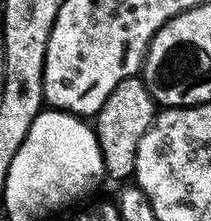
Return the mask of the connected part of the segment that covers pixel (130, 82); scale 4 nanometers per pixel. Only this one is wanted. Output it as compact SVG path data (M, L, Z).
M139 75L118 82L118 86L110 90L110 98L106 98L102 110L94 118L98 146L102 150L102 162L109 181L128 182L135 177L138 142L142 142L142 134L146 134L146 130L150 130L155 122L157 111L156 99Z

